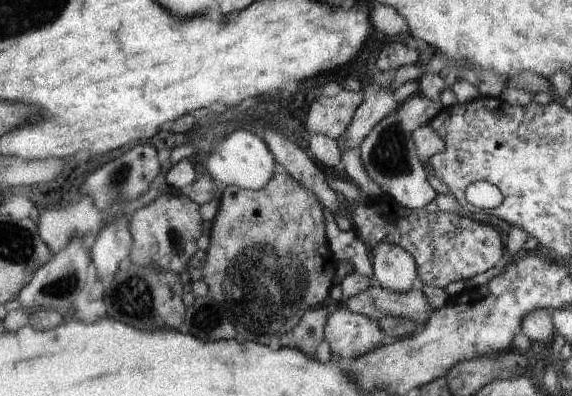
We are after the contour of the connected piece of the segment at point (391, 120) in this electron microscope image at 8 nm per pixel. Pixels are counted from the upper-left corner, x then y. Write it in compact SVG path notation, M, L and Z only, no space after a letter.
M419 94L412 95L378 122L360 146L360 160L366 174L380 186L384 196L393 198L403 207L424 209L426 204L436 200L437 192L430 185L425 166L418 158L412 132L421 125L429 125L442 108L441 102L428 100Z

